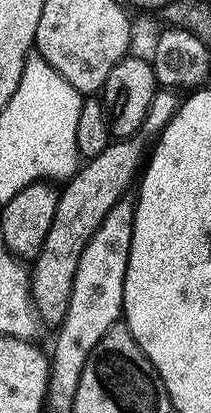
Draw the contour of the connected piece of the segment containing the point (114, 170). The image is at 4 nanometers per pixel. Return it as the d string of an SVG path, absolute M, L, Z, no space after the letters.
M140 133L113 140L106 151L102 151L102 155L85 160L59 190L54 219L50 223L50 231L46 231L46 243L42 243L42 251L30 265L30 296L41 326L58 327L63 323L82 251L86 251L86 243L90 243L94 231L102 227L102 219L110 215L110 207L114 207L114 203L121 201L127 194L124 192L132 176L134 181L139 174L147 149L148 142Z

